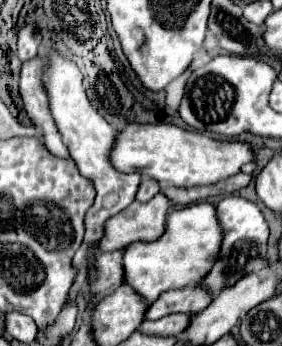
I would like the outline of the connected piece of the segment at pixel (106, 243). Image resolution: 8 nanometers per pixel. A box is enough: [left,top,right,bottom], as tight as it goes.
[101,192,175,250]

